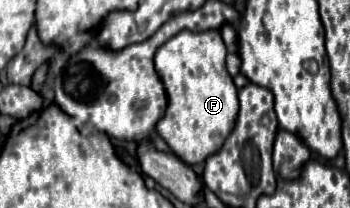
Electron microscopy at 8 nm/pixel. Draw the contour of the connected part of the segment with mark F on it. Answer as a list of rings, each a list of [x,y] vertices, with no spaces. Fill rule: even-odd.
[[[181,30],[155,52],[155,70],[167,92],[167,108],[157,122],[157,132],[189,166],[215,154],[237,118],[237,88],[225,68],[225,56],[227,48],[219,30]]]

